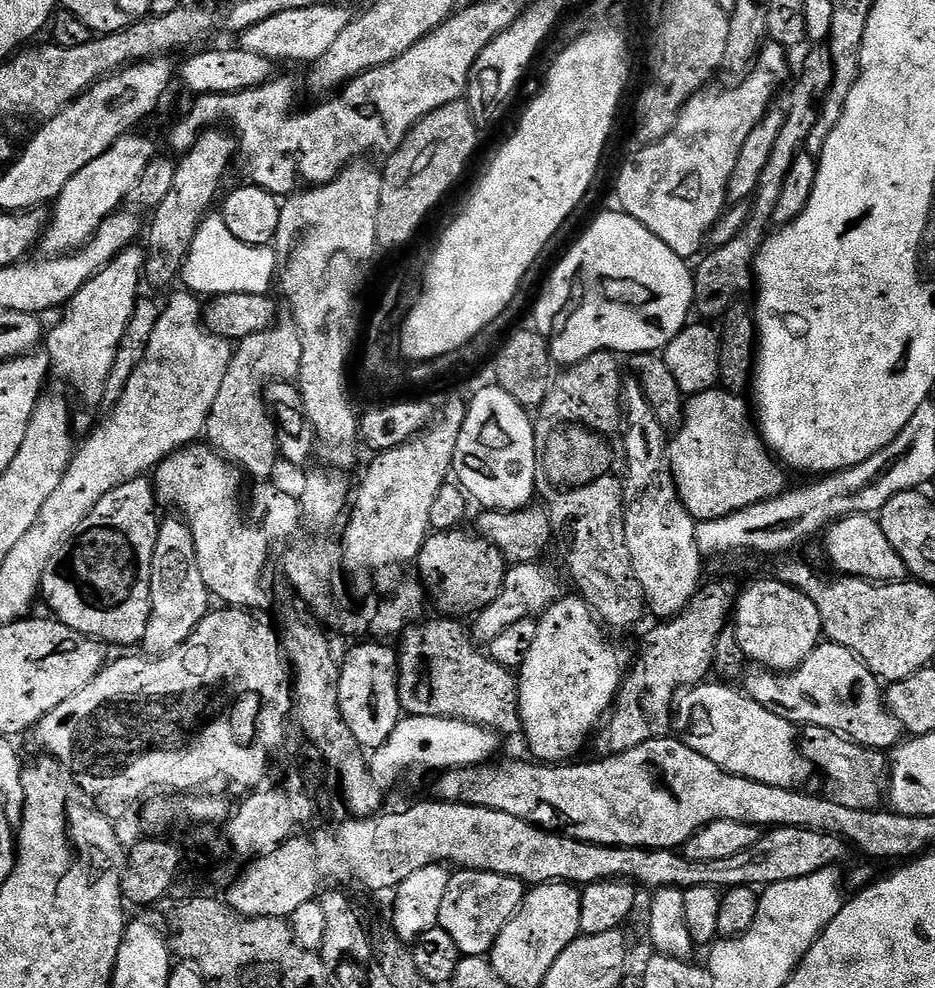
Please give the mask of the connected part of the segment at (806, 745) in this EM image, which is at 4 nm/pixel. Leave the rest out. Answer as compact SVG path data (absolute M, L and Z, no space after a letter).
M810 726L799 733L800 753L804 755L813 769L824 772L832 784L844 791L843 799L853 808L867 809L882 800L882 789L886 784L886 760L875 748L863 748L845 736L834 734L822 726Z

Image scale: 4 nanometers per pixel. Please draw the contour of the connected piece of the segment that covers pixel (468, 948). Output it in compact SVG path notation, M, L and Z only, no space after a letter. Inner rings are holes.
M453 871L450 886L446 886L446 895L442 897L439 927L444 928L450 938L454 938L461 957L487 957L496 945L498 934L502 934L506 922L510 922L510 918L520 909L525 891L524 881L502 874Z

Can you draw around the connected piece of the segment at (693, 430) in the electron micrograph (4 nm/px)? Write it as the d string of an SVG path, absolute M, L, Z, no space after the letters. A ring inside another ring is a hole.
M720 386L687 397L684 421L675 429L673 436L676 437L667 441L668 467L672 470L680 501L697 522L734 514L746 506L754 506L763 500L780 496L789 487L790 481L784 477L784 465L768 451L768 446L750 415L749 405L748 408L744 405L744 398L743 395L727 391Z

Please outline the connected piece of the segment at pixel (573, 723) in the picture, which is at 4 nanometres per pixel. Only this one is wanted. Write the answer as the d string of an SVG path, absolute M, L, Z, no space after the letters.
M579 594L561 595L539 614L534 642L530 642L530 650L526 650L518 669L520 732L528 743L529 750L536 755L533 757L537 761L555 766L579 757L576 755L579 754L580 747L587 742L588 735L590 740L593 733L601 727L606 713L615 705L620 685L633 663L634 652L608 640L607 634L609 635L594 615L592 607Z

